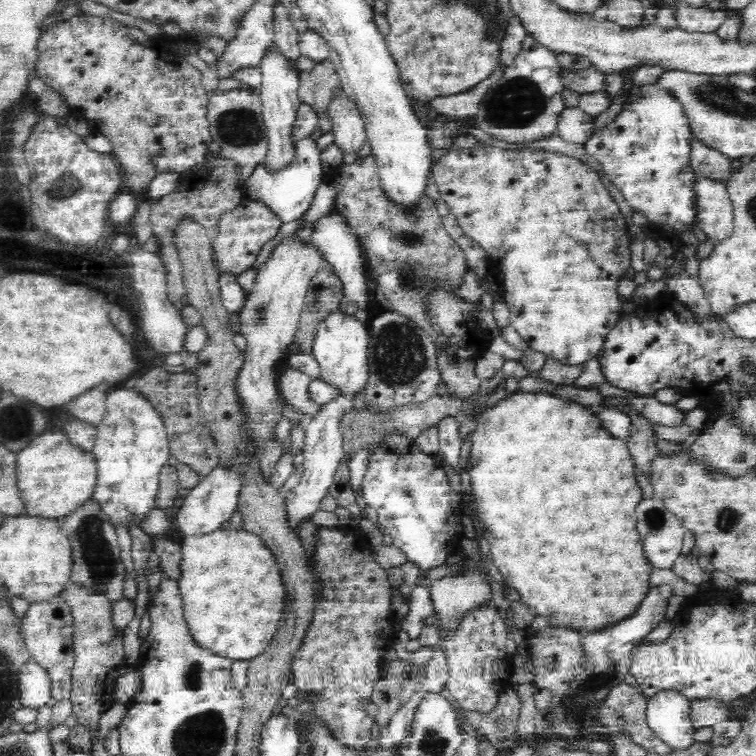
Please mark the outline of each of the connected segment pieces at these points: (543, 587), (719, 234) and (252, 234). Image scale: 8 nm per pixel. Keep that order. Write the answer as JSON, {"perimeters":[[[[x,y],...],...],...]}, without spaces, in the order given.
{"perimeters":[[[[516,392],[494,408],[488,408],[475,424],[472,432],[472,450],[467,459],[467,472],[477,502],[480,520],[485,525],[485,538],[492,546],[493,560],[502,578],[518,591],[520,600],[530,607],[535,616],[541,616],[556,628],[576,630],[580,634],[598,633],[614,624],[632,618],[640,610],[640,604],[650,590],[650,574],[654,566],[644,556],[642,538],[636,532],[634,510],[642,500],[641,488],[635,479],[635,463],[628,451],[625,440],[608,435],[592,413],[592,409],[580,406],[573,401],[565,401],[546,393]]],[[[700,177],[698,202],[698,226],[714,245],[722,243],[732,234],[734,228],[734,205],[726,186]]],[[[239,189],[241,199],[234,208],[224,209],[217,216],[211,237],[211,265],[220,276],[240,276],[246,270],[253,268],[254,262],[258,260],[260,250],[280,232],[282,228],[282,217],[272,211],[270,205],[260,197],[252,197],[246,191]]]]}

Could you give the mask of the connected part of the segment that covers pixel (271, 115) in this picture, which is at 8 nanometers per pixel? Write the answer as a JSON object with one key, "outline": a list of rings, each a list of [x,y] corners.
{"outline":[[[274,42],[265,48],[258,67],[261,72],[261,83],[257,93],[262,104],[261,113],[264,126],[270,137],[269,150],[265,158],[270,165],[270,171],[275,171],[294,156],[294,146],[289,141],[289,126],[295,121],[297,110],[301,106],[297,95],[299,70],[295,67],[295,62],[288,59]]]}

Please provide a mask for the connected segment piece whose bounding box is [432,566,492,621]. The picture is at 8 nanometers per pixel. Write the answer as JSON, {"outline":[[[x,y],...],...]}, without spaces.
{"outline":[[[471,567],[468,576],[433,581],[433,596],[435,600],[435,616],[440,615],[444,621],[455,621],[462,611],[472,605],[491,599],[490,586],[476,567]]]}

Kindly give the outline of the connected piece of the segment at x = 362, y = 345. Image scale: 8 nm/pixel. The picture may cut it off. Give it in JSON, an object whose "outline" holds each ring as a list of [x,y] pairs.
{"outline":[[[340,310],[331,315],[321,324],[315,345],[314,355],[320,364],[320,379],[351,399],[366,394],[370,377],[367,351],[369,339],[369,325],[366,321],[358,320],[356,317],[346,317],[340,313]]]}

